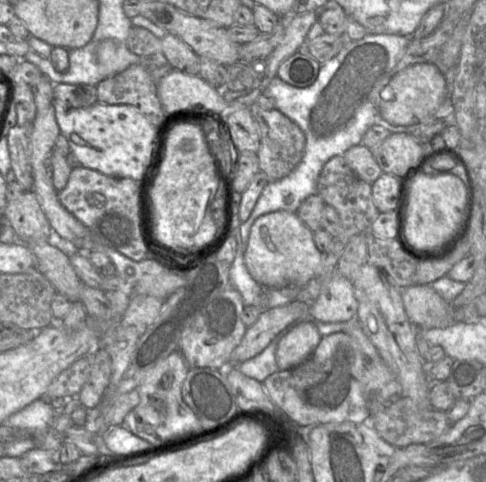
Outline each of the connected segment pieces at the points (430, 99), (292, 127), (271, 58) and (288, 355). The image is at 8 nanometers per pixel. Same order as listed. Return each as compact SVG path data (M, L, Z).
M417 63L392 75L387 85L380 92L380 116L392 125L410 126L418 123L430 124L442 121L433 116L448 97L445 76L432 63Z
M256 102L248 109L255 118L260 132L260 147L257 151L259 168L270 182L284 178L290 174L301 161L306 144L306 137L302 129L280 110L264 109Z
M318 11L297 14L286 26L284 36L271 54L266 57L266 76L272 79L277 76L281 62L297 52L304 44L310 27L318 22Z
M311 322L296 325L278 343L276 363L279 370L289 370L304 363L321 341L317 326Z

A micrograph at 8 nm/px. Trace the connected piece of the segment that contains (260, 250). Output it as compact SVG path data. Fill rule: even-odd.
M275 211L253 223L245 249L244 261L252 278L263 288L301 287L321 274L321 253L310 230L296 212Z

